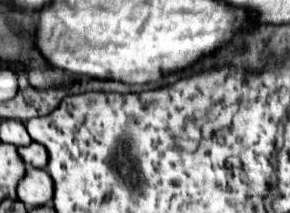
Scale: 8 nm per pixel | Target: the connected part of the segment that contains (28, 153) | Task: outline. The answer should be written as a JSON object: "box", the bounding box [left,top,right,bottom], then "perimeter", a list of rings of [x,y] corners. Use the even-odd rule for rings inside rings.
{"box":[19,142,47,168],"perimeter":[[[31,142],[29,146],[21,146],[19,154],[27,166],[33,166],[33,168],[45,168],[47,166],[47,150],[43,144]]]}

